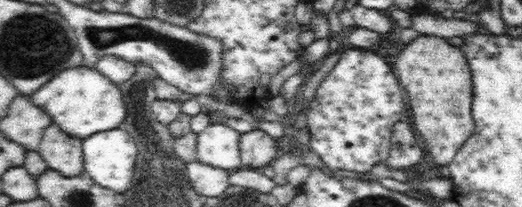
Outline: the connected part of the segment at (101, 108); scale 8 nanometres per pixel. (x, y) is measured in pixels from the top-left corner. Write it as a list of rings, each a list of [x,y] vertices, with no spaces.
[[[68,68],[42,86],[32,95],[34,105],[42,107],[48,115],[52,115],[54,123],[69,137],[83,140],[95,133],[116,129],[124,123],[126,107],[121,90],[96,69]]]

